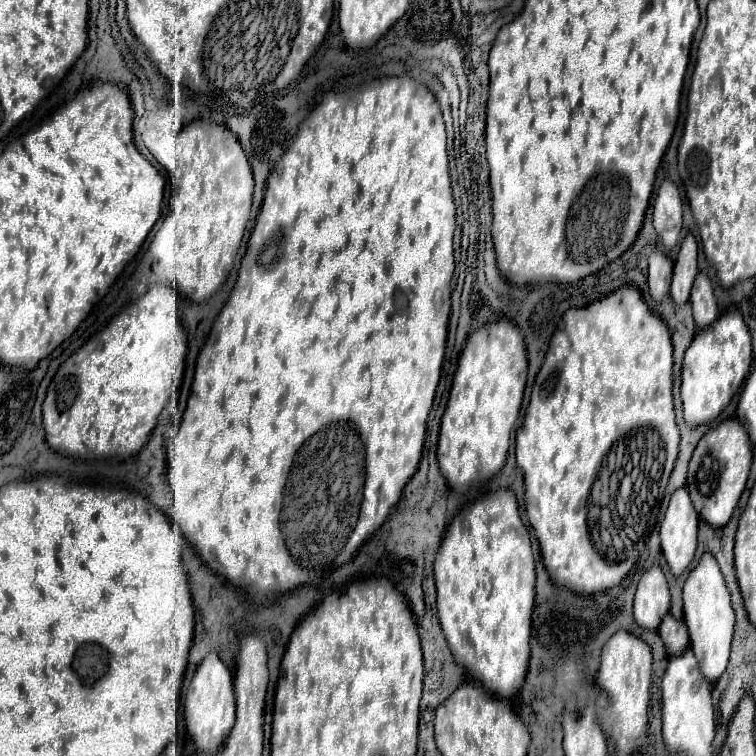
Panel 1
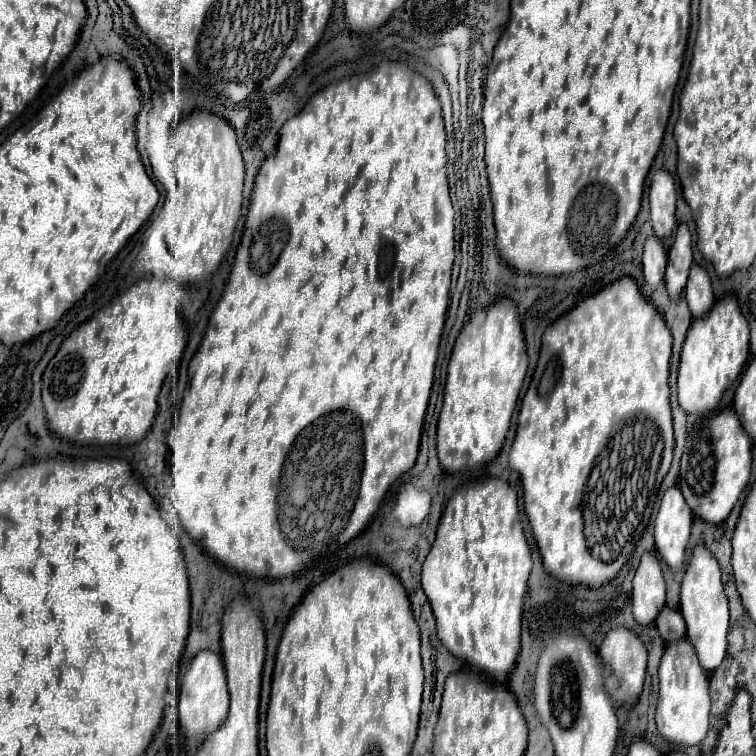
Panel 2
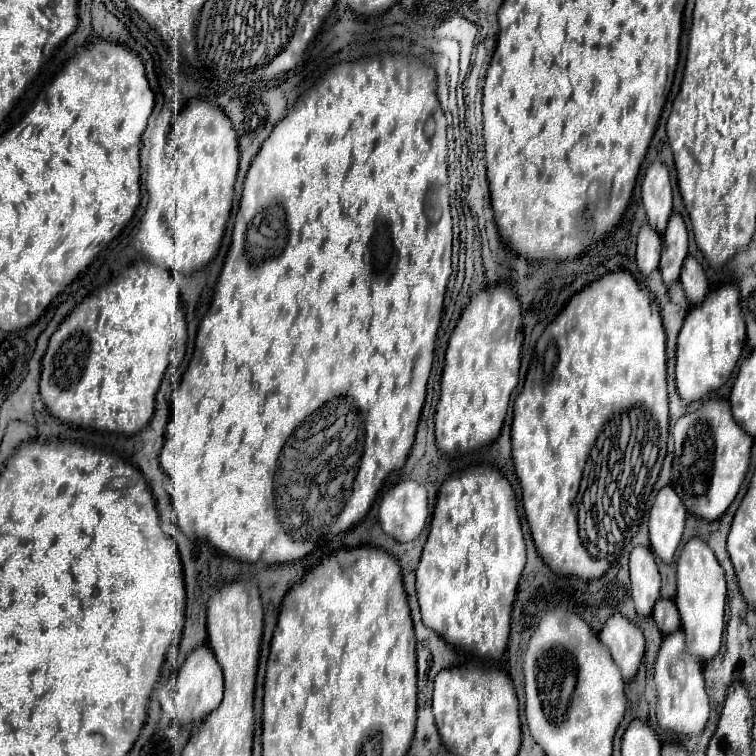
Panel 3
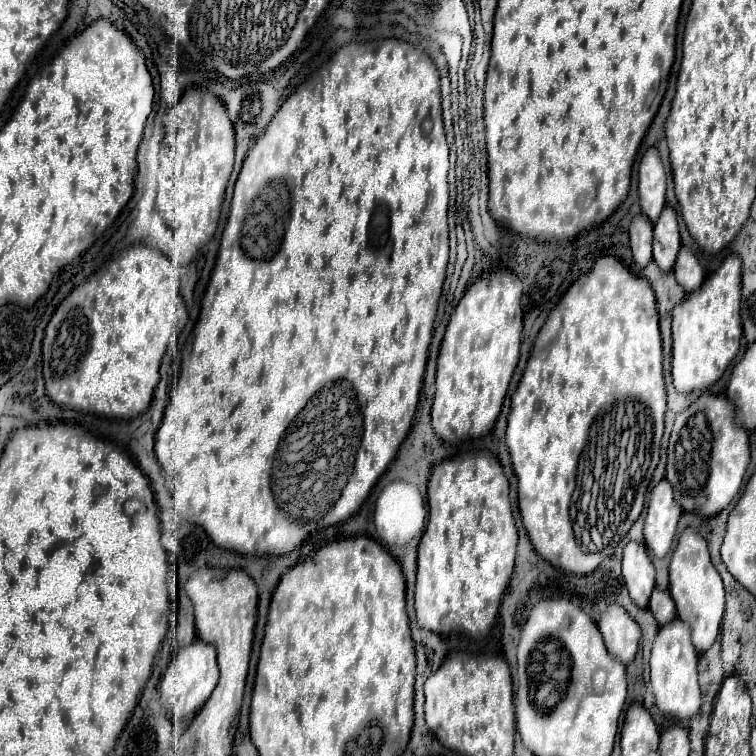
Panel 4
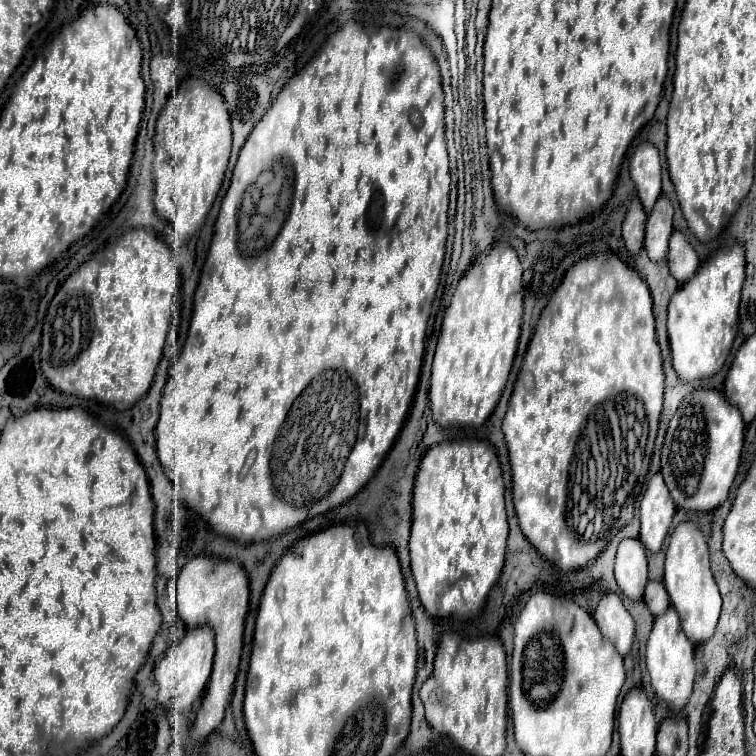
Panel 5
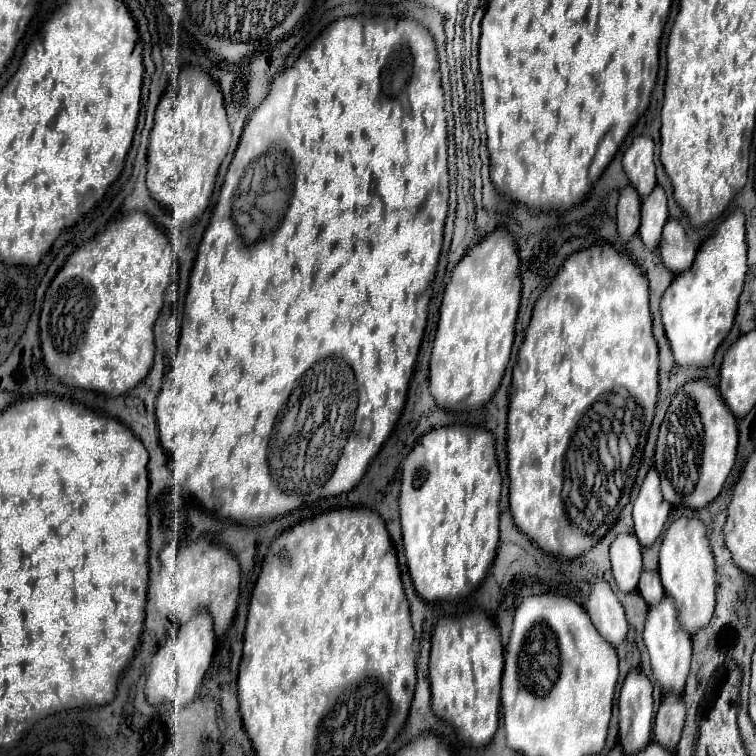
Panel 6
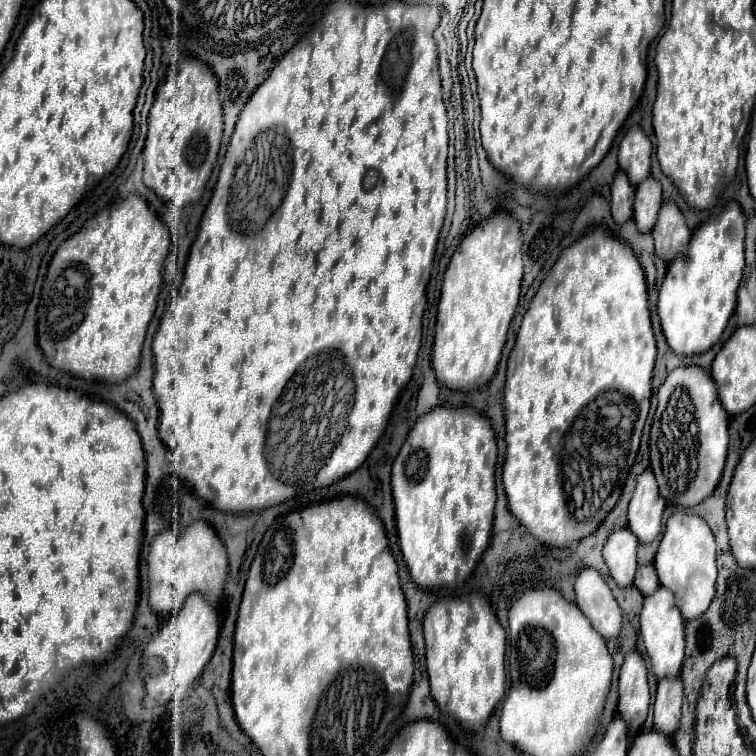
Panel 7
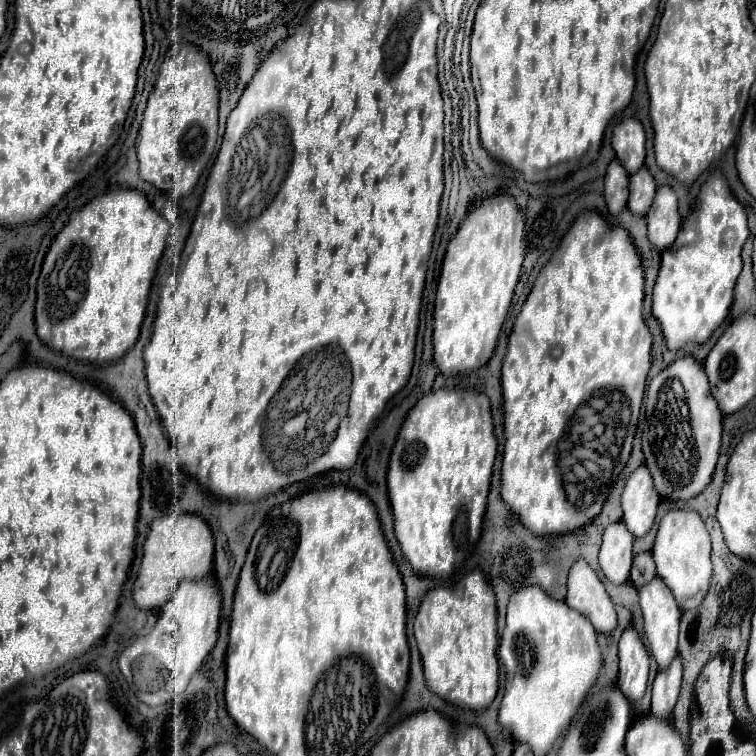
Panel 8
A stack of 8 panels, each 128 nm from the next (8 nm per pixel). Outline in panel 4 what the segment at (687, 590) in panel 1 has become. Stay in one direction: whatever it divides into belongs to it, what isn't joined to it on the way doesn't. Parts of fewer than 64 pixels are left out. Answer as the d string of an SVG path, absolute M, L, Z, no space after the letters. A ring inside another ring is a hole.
M686 528L680 538L678 544L672 552L670 558L670 586L668 592L676 604L676 614L678 618L684 618L684 622L688 622L690 632L692 632L692 642L696 646L696 650L702 654L706 652L712 642L718 636L718 628L722 622L722 614L724 614L724 584L720 574L716 572L716 568L710 562L710 554L708 554L708 544L706 540L694 530L694 528Z

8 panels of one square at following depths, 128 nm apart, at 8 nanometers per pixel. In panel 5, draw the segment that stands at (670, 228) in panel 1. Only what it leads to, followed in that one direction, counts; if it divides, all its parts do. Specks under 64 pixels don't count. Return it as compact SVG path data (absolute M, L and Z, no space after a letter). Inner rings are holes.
M642 142L630 158L630 178L636 184L638 198L646 212L652 210L656 198L660 196L662 190L660 172L662 166L660 166L660 156L656 146L652 142Z

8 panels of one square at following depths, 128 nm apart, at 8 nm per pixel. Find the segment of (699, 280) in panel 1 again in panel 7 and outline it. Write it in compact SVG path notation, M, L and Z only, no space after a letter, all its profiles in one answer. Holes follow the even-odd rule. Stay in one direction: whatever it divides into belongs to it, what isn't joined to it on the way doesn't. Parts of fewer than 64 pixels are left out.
M664 200L658 212L656 226L652 228L656 254L664 262L670 262L672 258L676 258L676 254L684 252L684 246L688 246L690 234L692 230L686 226L686 218L680 212L680 208L674 202Z

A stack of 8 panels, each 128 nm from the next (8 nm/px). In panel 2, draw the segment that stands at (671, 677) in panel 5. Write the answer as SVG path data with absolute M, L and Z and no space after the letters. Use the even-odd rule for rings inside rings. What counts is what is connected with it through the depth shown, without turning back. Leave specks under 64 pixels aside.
M682 638L678 642L666 644L660 668L660 690L658 690L658 708L656 708L656 728L658 732L676 744L700 744L708 732L710 716L710 694L708 694L708 672L700 666L694 646Z

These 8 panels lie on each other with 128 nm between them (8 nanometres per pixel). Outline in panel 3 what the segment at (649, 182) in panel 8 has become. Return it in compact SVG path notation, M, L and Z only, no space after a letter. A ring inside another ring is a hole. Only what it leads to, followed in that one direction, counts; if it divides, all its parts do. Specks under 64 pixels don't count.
M672 212L668 226L662 234L662 256L660 256L660 272L666 284L672 284L680 276L680 266L688 254L688 232L684 220L678 212Z

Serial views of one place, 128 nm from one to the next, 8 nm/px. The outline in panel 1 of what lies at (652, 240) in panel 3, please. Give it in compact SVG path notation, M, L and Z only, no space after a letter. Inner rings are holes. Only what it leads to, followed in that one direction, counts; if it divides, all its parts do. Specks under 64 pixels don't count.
M652 252L648 258L648 286L650 296L658 302L668 296L672 280L672 260L666 258L662 252Z

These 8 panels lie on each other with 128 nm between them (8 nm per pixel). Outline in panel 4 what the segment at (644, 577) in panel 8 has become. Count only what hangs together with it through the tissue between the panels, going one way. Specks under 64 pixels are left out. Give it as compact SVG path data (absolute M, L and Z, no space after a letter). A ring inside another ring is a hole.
M654 588L652 596L650 596L648 610L652 612L652 616L656 618L656 622L660 626L668 624L676 616L676 608L674 608L672 596L668 594L668 590L660 590L660 588Z

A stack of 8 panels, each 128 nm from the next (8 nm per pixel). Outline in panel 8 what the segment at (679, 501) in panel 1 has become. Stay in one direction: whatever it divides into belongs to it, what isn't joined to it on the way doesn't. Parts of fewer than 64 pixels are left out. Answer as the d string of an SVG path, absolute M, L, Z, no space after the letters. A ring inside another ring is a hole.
M638 466L626 480L622 492L622 510L624 524L634 536L646 536L652 528L660 496L652 484L652 476L646 466Z

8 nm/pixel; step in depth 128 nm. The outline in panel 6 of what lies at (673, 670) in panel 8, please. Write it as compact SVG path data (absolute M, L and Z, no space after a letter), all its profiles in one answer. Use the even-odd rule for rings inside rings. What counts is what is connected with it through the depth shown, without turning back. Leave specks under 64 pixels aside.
M672 692L664 694L654 720L654 740L660 742L670 752L676 750L676 742L680 740L684 728L684 716L686 708L682 698L678 698Z

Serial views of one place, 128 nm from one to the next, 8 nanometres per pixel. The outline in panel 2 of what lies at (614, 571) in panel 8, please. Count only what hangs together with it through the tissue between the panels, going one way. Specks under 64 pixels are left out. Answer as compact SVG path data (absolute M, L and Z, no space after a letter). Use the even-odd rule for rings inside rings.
M644 552L640 566L634 574L632 610L638 624L652 624L656 614L666 604L666 586L656 554Z

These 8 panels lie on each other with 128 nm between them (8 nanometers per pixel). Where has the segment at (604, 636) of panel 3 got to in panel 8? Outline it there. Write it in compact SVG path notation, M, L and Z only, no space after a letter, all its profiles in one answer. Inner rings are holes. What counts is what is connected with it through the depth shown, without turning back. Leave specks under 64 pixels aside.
M578 558L572 564L566 588L566 604L586 616L598 632L610 634L616 628L614 604L584 558Z

